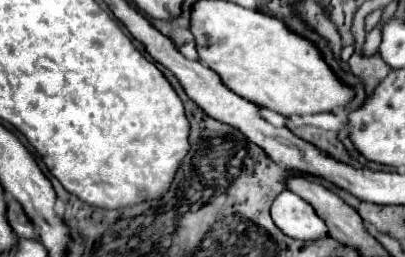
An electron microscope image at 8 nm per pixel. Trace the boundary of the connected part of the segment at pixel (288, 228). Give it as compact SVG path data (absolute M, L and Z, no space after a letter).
M290 191L274 199L272 219L276 227L292 239L318 239L328 233L326 223L316 215L312 205Z

